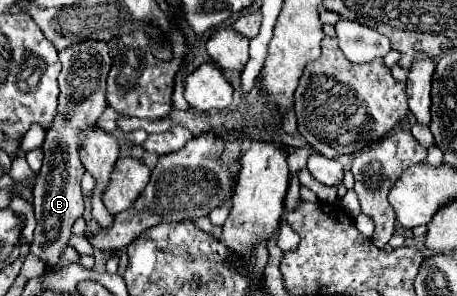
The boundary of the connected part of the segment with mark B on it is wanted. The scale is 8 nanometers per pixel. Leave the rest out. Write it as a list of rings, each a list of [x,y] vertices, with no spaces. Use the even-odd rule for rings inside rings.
[[[83,41],[59,51],[59,61],[63,65],[59,75],[59,113],[51,129],[47,129],[43,151],[43,167],[39,171],[33,189],[33,207],[37,217],[35,239],[31,243],[31,253],[35,253],[47,269],[53,269],[65,247],[69,247],[71,227],[75,219],[83,215],[83,195],[81,195],[81,175],[85,173],[83,163],[77,155],[77,133],[79,129],[93,125],[101,113],[107,109],[105,89],[107,75],[111,69],[109,47],[103,41]]]

